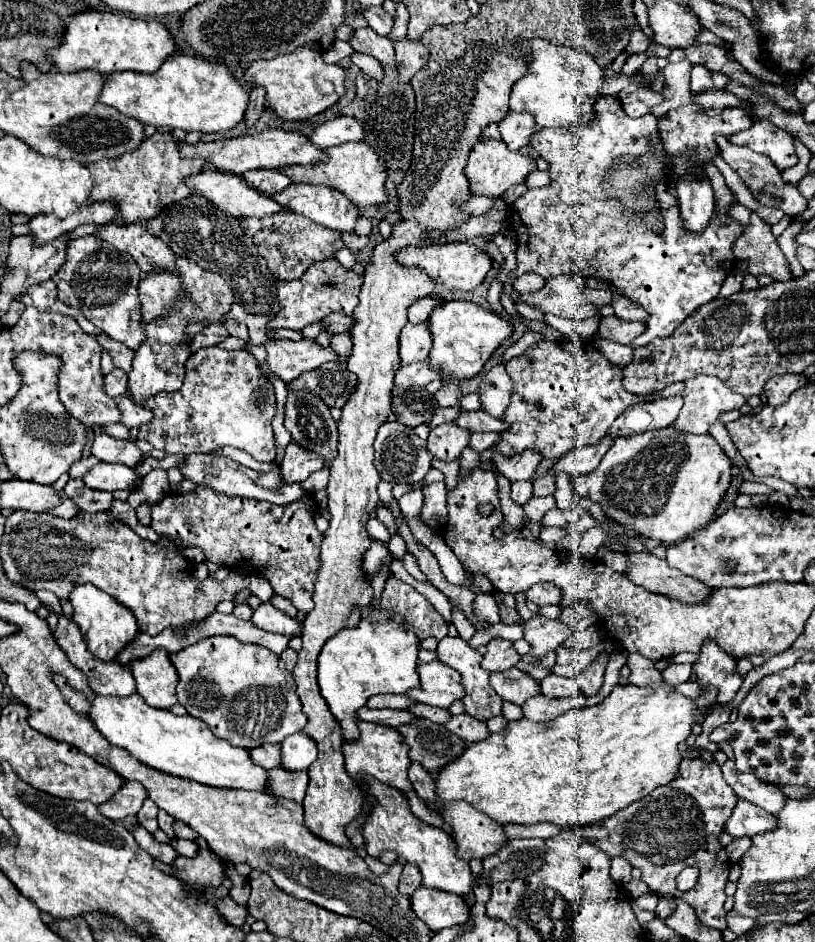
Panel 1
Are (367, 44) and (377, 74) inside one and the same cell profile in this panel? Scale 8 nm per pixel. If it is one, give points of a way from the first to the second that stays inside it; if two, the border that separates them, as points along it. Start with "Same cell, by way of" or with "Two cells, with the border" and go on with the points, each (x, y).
Two cells, with the border (355, 51), (374, 57), (378, 62), (380, 62), (380, 64), (384, 68)

